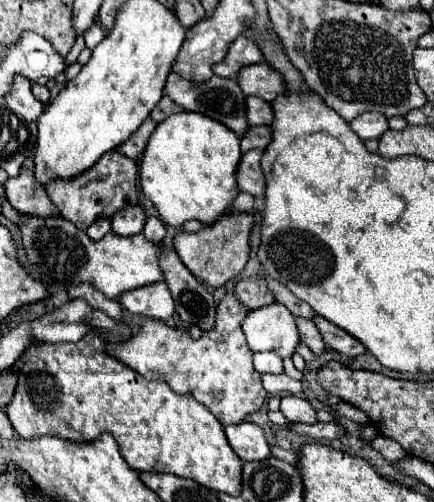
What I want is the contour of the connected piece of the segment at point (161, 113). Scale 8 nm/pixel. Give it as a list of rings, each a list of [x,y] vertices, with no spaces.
[[[163,94],[163,98],[159,100],[159,104],[155,106],[155,110],[151,112],[151,118],[153,118],[155,122],[161,122],[161,120],[165,120],[165,118],[169,118],[171,114],[181,112],[181,110],[183,110],[183,108],[181,108],[179,104],[171,102],[171,98],[169,98],[167,94]]]

